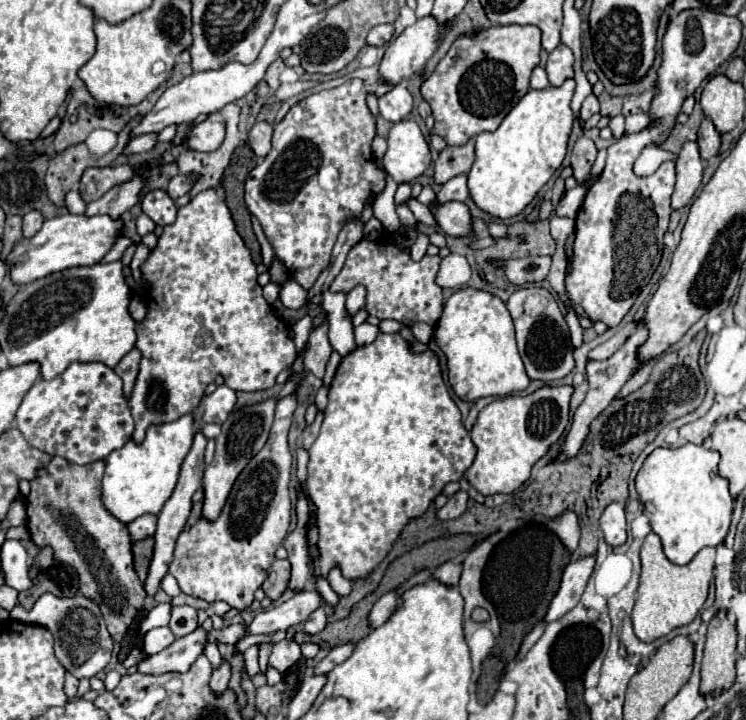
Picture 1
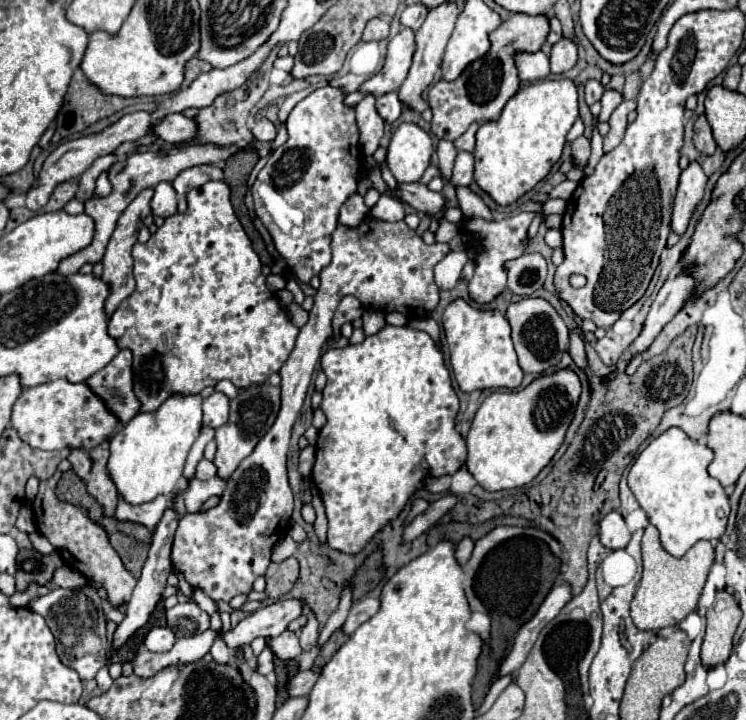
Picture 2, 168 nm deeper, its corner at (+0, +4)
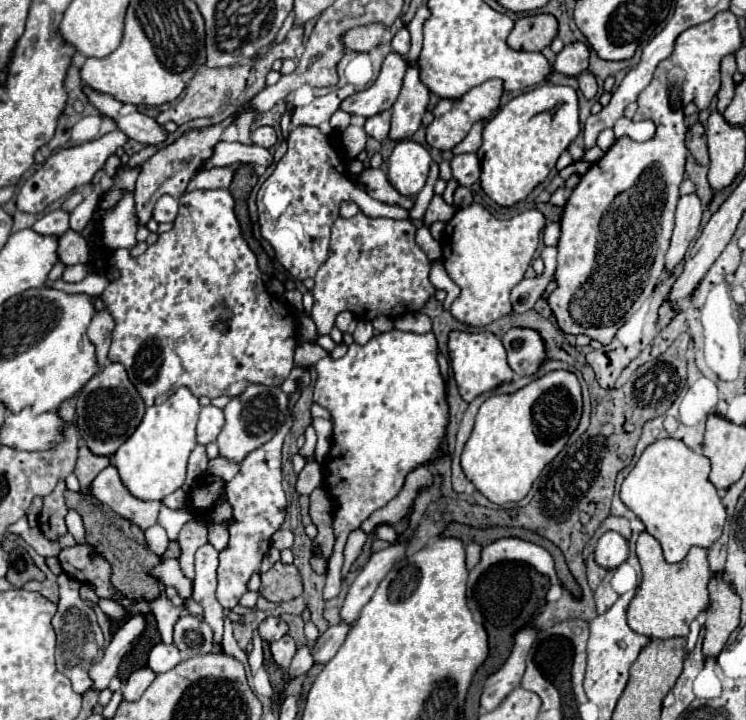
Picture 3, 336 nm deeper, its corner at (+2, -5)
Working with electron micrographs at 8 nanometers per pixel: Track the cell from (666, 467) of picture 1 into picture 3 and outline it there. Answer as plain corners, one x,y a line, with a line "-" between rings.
668,437
646,447
620,487
622,503
630,507
642,519
646,531
658,539
668,563
680,563
694,545
708,549
722,535
726,511
708,473
710,461
704,455

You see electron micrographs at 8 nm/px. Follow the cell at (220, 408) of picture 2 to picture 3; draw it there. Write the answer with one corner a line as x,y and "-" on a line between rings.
214,405
202,407
200,419
198,419
198,429
196,429
198,443
200,445
208,445
208,443
216,441
222,425
224,425
224,413
222,413
222,409
218,409

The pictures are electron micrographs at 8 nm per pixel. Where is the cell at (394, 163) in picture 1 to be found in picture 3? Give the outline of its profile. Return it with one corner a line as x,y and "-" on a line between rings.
412,139
398,141
388,159
388,177
400,195
414,197
424,187
430,171
430,153

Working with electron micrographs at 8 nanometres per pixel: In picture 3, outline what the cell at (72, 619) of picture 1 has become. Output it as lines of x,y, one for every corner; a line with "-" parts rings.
60,573
58,575
58,585
60,585
60,603
58,603
58,611
52,619
52,625
56,629
56,635
58,635
58,645
56,645
56,667
60,673
64,673
70,681
72,681
72,689
76,693
86,693
90,687
92,687
92,681
88,677
88,669
90,665
94,663
94,657
88,659
84,655
84,645
88,641
94,639
102,639
102,631
96,623
96,613
86,605
84,599
80,599
80,581
66,575
66,573

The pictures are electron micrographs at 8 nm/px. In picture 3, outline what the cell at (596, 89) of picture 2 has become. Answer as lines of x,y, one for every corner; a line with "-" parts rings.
582,73
578,77
578,83
580,83
580,91
584,93
586,99
594,99
596,97
596,91
598,91
598,85
596,85
596,77
592,73

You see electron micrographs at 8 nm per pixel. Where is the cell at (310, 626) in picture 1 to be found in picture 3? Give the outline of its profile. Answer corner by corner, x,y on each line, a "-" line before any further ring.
302,647
298,649
298,653
292,659
292,665
288,667
288,677
298,677
298,675
306,675
308,669
312,667
312,657
310,657
310,649

